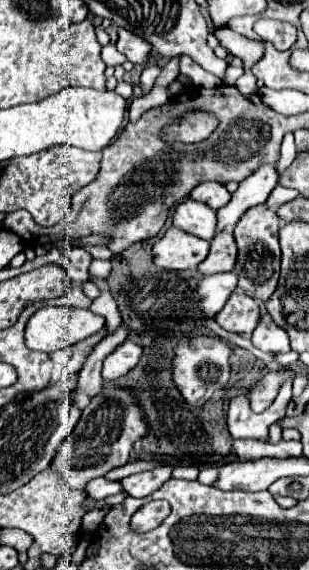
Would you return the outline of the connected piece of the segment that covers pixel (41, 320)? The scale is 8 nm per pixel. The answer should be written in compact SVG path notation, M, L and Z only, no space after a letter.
M46 306L40 308L26 326L26 346L30 350L38 352L54 352L60 348L74 346L76 342L96 334L104 326L104 318L98 314L92 314L90 310L82 308L60 308L60 306Z

